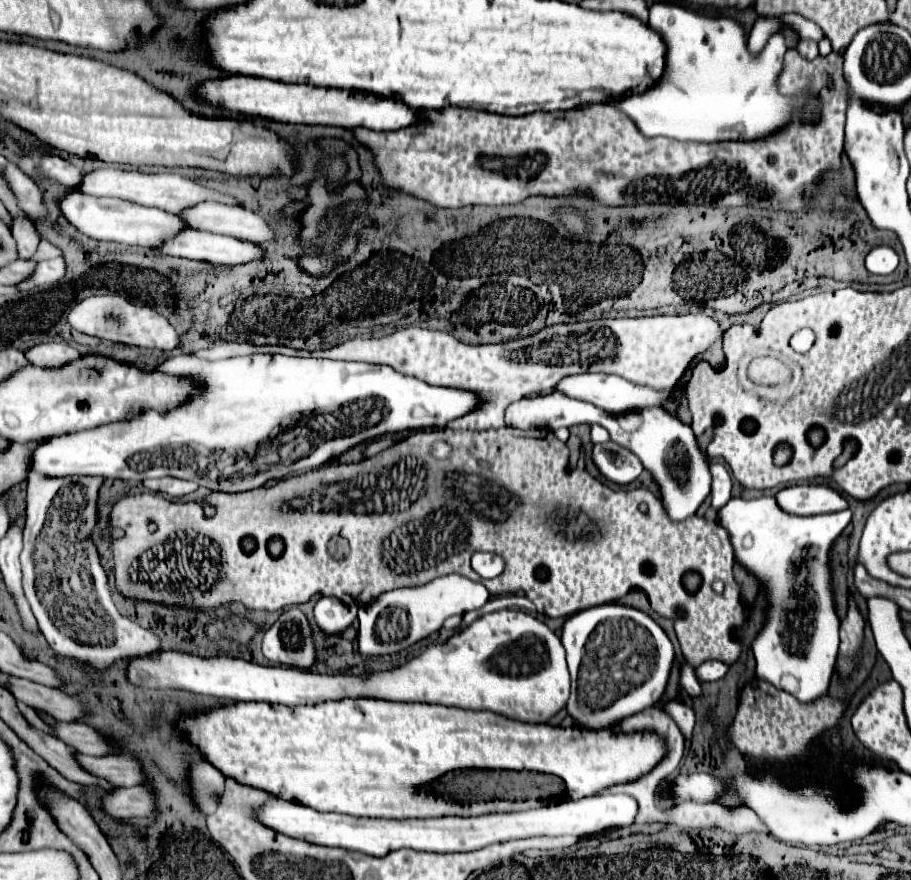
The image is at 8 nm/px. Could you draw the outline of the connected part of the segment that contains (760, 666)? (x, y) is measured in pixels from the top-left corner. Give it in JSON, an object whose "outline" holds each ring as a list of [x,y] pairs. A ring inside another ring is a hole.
{"outline":[[[762,496],[754,500],[732,498],[720,510],[720,524],[730,532],[734,554],[740,564],[752,572],[764,586],[770,602],[770,612],[766,626],[756,636],[752,650],[756,658],[756,676],[760,680],[770,682],[772,686],[798,696],[796,700],[802,704],[810,704],[818,700],[818,696],[828,692],[830,678],[838,658],[838,628],[840,618],[834,610],[832,588],[828,584],[830,570],[828,570],[828,550],[832,542],[842,534],[852,518],[850,510],[834,512],[834,514],[820,514],[820,516],[796,516],[780,510],[776,498]]]}

